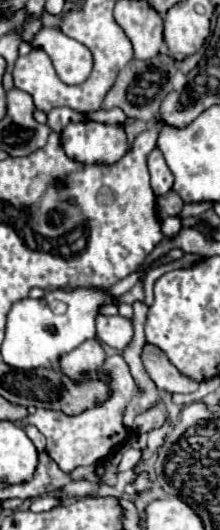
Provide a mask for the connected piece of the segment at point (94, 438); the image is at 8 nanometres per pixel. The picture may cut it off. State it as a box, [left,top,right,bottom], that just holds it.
[23,357,137,471]

